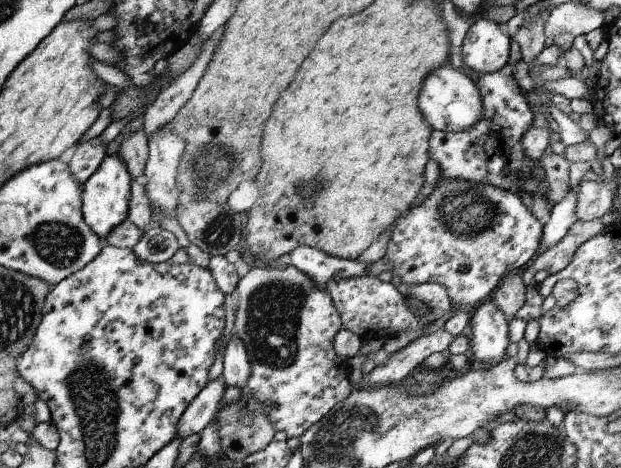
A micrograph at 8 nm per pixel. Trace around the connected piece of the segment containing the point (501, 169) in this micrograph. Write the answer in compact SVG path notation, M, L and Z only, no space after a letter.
M513 42L508 63L501 70L492 73L477 73L476 87L479 89L482 98L482 117L473 126L467 130L456 133L446 133L433 129L428 142L428 155L432 157L439 165L440 176L445 179L463 179L473 181L474 183L483 183L492 187L499 187L506 191L513 191L521 196L521 192L528 192L531 196L542 195L543 198L548 196L548 182L543 179L536 179L534 167L539 167L541 159L532 159L525 154L521 144L524 134L533 127L535 118L530 109L530 104L525 98L525 90L517 84L513 77L513 70L517 62L522 60L520 46Z

